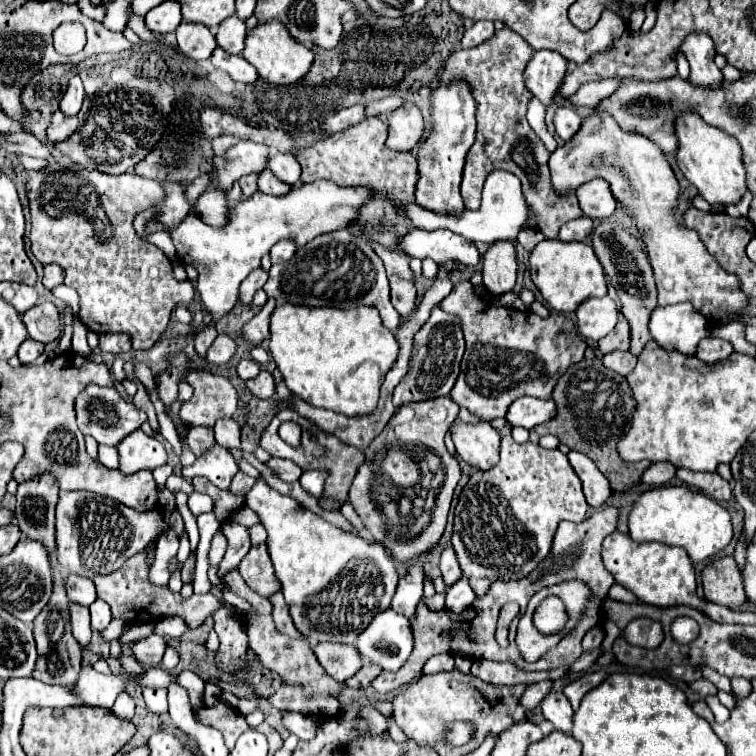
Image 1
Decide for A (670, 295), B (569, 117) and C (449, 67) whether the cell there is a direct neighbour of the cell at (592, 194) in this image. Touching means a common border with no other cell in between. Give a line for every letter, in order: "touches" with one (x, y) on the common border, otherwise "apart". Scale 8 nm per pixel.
A: touches (606, 183)
B: apart
C: touches (579, 204)

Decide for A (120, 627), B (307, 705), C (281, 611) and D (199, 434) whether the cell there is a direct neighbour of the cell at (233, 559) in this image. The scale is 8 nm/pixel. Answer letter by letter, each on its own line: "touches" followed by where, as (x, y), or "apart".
A: apart
B: touches (228, 572)
C: apart
D: apart

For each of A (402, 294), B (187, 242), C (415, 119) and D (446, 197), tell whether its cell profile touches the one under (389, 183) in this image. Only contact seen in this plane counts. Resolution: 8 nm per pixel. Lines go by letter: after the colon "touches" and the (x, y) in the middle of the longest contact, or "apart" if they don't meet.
A: apart
B: touches (333, 182)
C: touches (388, 146)
D: touches (418, 176)

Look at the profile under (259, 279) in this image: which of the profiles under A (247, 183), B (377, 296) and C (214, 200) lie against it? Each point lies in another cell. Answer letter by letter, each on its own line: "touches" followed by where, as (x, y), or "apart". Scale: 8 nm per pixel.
A: apart
B: touches (266, 280)
C: apart

